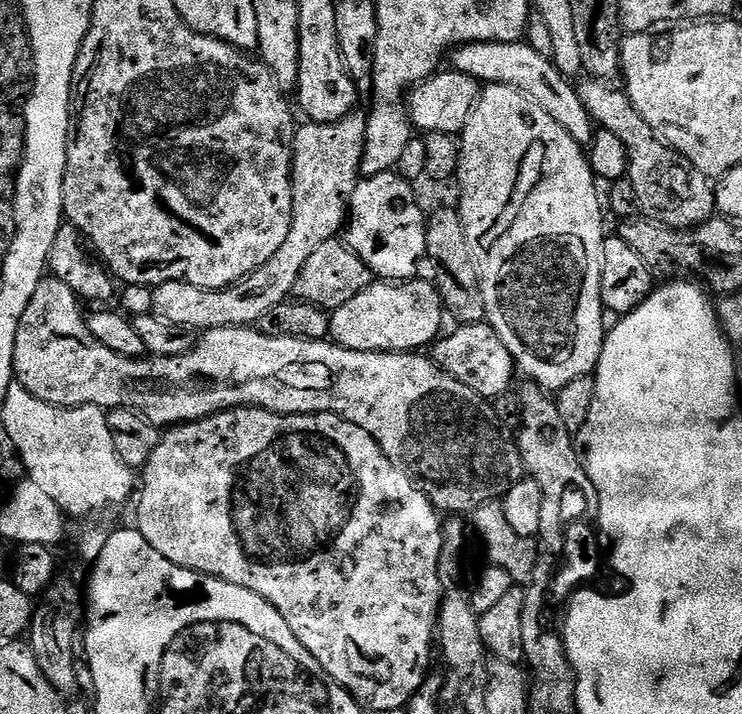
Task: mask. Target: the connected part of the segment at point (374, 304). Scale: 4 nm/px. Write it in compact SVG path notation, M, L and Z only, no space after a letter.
M416 278L411 282L373 282L366 290L362 290L362 294L350 298L346 306L331 313L331 339L340 347L355 352L416 352L424 350L424 347L427 349L445 331L443 328L446 309L440 296L440 289L435 283L431 279L420 279Z

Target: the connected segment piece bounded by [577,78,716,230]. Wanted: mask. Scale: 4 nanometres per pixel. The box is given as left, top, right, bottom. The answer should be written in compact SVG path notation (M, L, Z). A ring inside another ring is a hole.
M583 80L577 85L577 92L593 121L600 128L617 135L626 145L628 179L634 186L641 215L668 228L681 230L697 228L711 219L716 212L716 194L711 179L661 140L642 114L638 113L625 91L614 90L614 86L605 81Z

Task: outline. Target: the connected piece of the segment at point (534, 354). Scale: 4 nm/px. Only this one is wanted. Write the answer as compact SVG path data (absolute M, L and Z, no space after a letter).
M489 84L489 85L487 85L487 87L485 87L485 88L484 88L484 89L483 89L483 92L482 92L482 95L481 95L481 97L480 97L480 99L479 99L479 100L477 100L477 102L476 102L476 109L475 109L475 110L473 110L473 111L472 111L472 113L471 113L471 114L470 114L470 118L469 118L469 119L468 119L468 121L467 121L467 122L466 122L466 126L465 126L465 127L464 127L464 130L463 130L463 133L462 133L462 135L461 135L461 136L460 136L460 137L459 137L459 142L460 142L460 167L459 167L459 168L457 168L457 169L456 169L456 175L455 175L455 179L456 179L456 180L457 180L457 181L459 181L459 180L460 180L460 204L459 204L459 203L458 203L458 211L459 211L459 214L460 214L460 217L461 217L461 218L462 218L462 222L463 222L463 223L464 223L464 229L465 229L465 230L466 230L466 238L470 238L470 250L474 250L474 258L475 258L475 259L476 259L476 261L477 261L477 262L478 262L478 270L479 270L479 271L480 271L480 285L481 285L481 286L482 286L482 294L483 294L483 295L484 295L484 301L485 301L485 302L486 302L486 310L485 310L485 311L484 311L484 315L485 315L485 317L486 317L486 320L487 320L487 323L489 323L489 324L491 324L491 326L492 326L492 328L493 328L493 329L494 329L494 330L495 330L495 331L496 331L496 333L497 333L497 334L498 334L498 338L502 338L502 342L506 342L506 350L510 350L510 354L511 354L511 355L512 355L512 356L513 356L513 358L515 358L515 359L516 359L516 367L517 367L517 369L519 369L519 371L520 371L520 372L521 372L521 373L523 373L523 375L524 375L524 372L525 372L525 374L526 374L526 375L528 375L528 377L527 377L527 379L528 379L528 380L529 380L529 381L532 381L532 382L535 382L535 383L536 383L536 384L538 384L538 385L539 385L539 386L540 386L540 388L541 388L541 389L544 389L544 390L551 390L551 389L550 389L550 388L553 388L553 390L559 390L559 389L561 389L561 388L565 388L565 386L566 386L566 385L568 385L568 384L569 384L569 383L570 383L570 382L574 382L574 381L575 381L575 380L577 380L577 379L578 379L578 378L582 378L582 377L583 377L583 376L592 376L592 375L593 375L593 373L595 373L595 371L596 371L596 366L597 366L597 364L599 364L599 362L600 362L600 355L601 355L601 354L602 354L602 350L603 350L603 349L604 349L604 341L605 341L605 339L606 339L606 325L605 325L605 324L604 324L604 322L603 322L603 312L604 312L604 310L605 310L605 306L604 306L604 299L603 299L603 298L602 298L602 266L603 266L603 265L604 265L604 242L605 242L605 239L606 239L606 231L605 231L605 232L604 232L604 212L605 212L605 216L606 216L606 208L605 208L605 205L604 205L604 204L603 204L603 203L602 203L602 196L601 196L601 200L600 200L600 192L599 192L599 190L598 190L598 189L596 189L596 184L597 184L597 185L598 185L598 177L596 177L596 176L595 176L595 175L594 175L594 174L593 174L593 172L592 172L592 168L591 168L591 166L590 166L590 165L588 165L588 157L587 157L587 155L586 155L586 152L585 152L585 149L584 149L584 148L583 148L583 147L582 147L582 146L581 146L581 144L579 144L579 142L577 142L577 140L575 140L575 139L574 139L574 138L570 138L570 134L569 134L569 133L568 133L568 132L567 132L567 131L566 131L566 130L562 130L562 126L558 126L558 122L554 122L554 118L550 118L550 114L546 114L546 110L542 110L542 106L538 106L538 102L534 102L534 101L533 101L533 100L531 100L531 98L529 98L529 96L527 96L527 94L526 94L526 93L525 93L525 92L520 92L520 91L518 91L518 89L517 89L517 88L511 88L511 87L510 87L510 86L506 86L506 85L505 85L505 84Z

